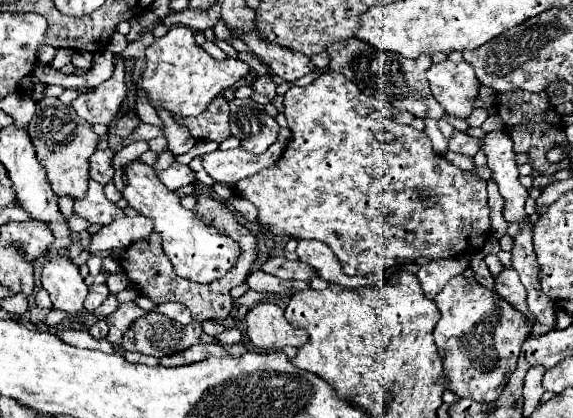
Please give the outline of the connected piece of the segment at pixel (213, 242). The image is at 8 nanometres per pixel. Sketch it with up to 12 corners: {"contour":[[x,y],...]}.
{"contour":[[125,165],[123,197],[153,221],[179,277],[213,283],[241,255],[161,185]]}

